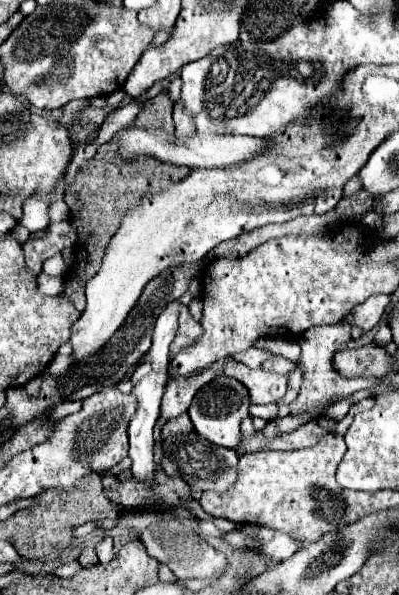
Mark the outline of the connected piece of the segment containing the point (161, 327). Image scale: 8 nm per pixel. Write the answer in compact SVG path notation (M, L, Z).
M173 301L169 303L161 315L157 317L157 323L155 323L155 331L153 331L153 345L151 345L151 371L149 375L145 375L131 391L131 395L135 397L137 401L137 411L129 423L129 457L131 457L131 475L135 479L141 479L141 481L151 481L153 479L153 471L155 471L155 461L153 461L153 427L159 419L159 413L161 413L161 397L163 397L163 389L169 381L169 375L167 375L167 367L169 367L169 361L171 361L171 355L169 355L169 343L173 341L175 333L177 333L177 315L179 315L179 301Z

